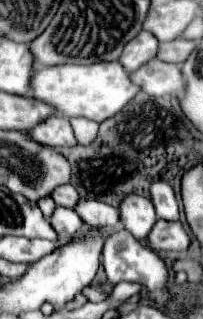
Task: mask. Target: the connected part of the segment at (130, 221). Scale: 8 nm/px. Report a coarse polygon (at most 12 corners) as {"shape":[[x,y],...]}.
{"shape":[[128,194],[120,202],[120,222],[144,240],[156,222],[152,202]]}

